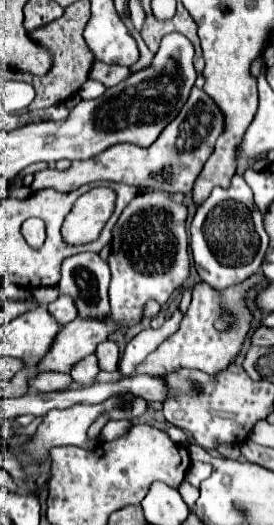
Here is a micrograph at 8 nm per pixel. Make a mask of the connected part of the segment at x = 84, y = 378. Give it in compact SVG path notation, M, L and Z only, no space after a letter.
M89 355L83 363L75 365L73 367L73 381L75 383L81 383L81 385L93 385L93 379L97 377L99 373L99 367L97 367L97 357L95 355Z

